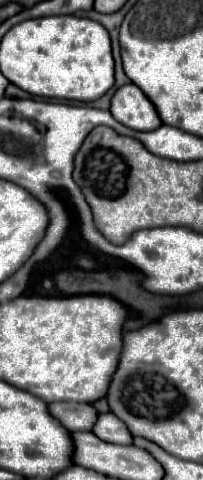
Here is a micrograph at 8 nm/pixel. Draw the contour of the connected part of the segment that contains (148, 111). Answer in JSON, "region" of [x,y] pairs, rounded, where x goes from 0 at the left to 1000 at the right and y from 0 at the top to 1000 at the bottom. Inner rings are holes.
{"region":[[[635,173],[567,190],[547,206],[547,240],[665,273],[754,273],[793,260],[793,248],[764,231],[764,219],[704,198],[704,190]]]}

